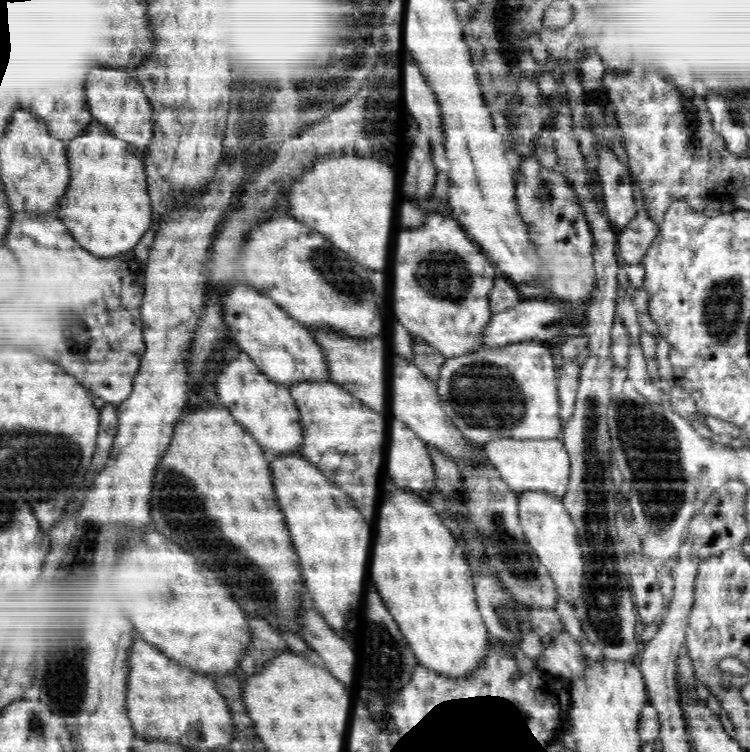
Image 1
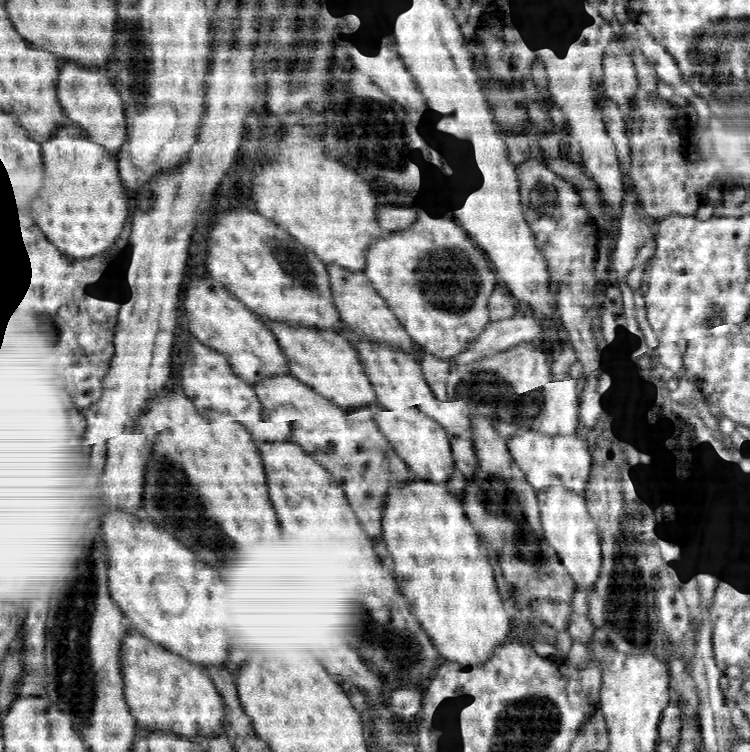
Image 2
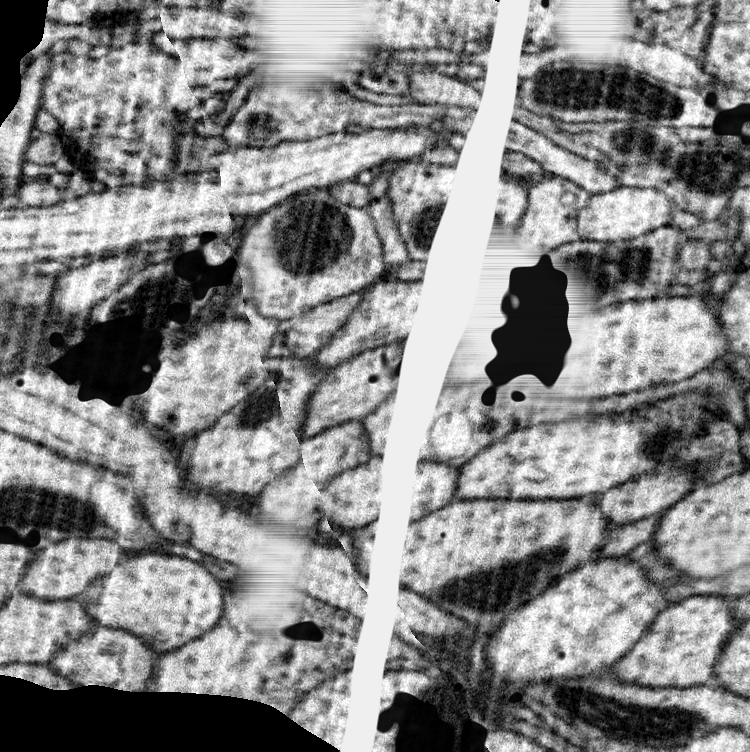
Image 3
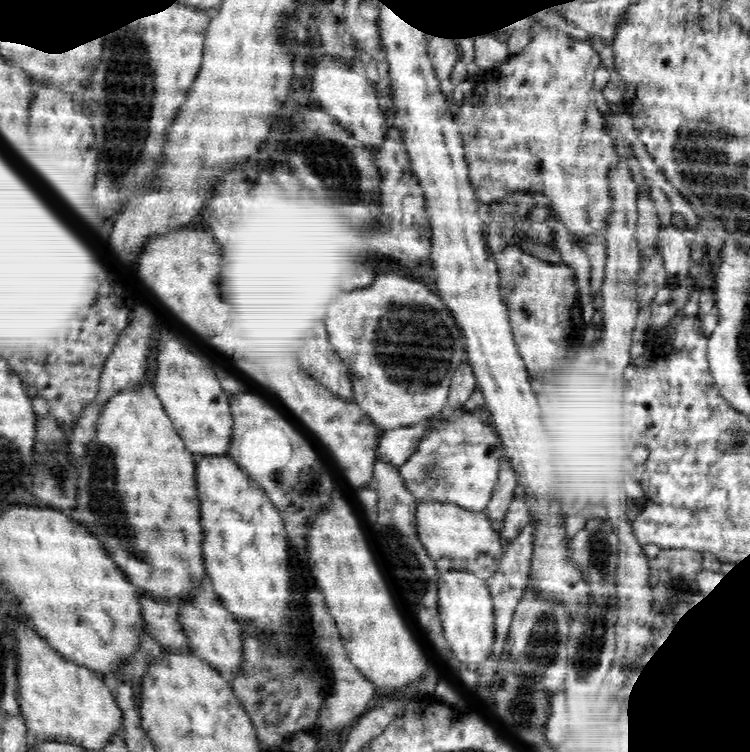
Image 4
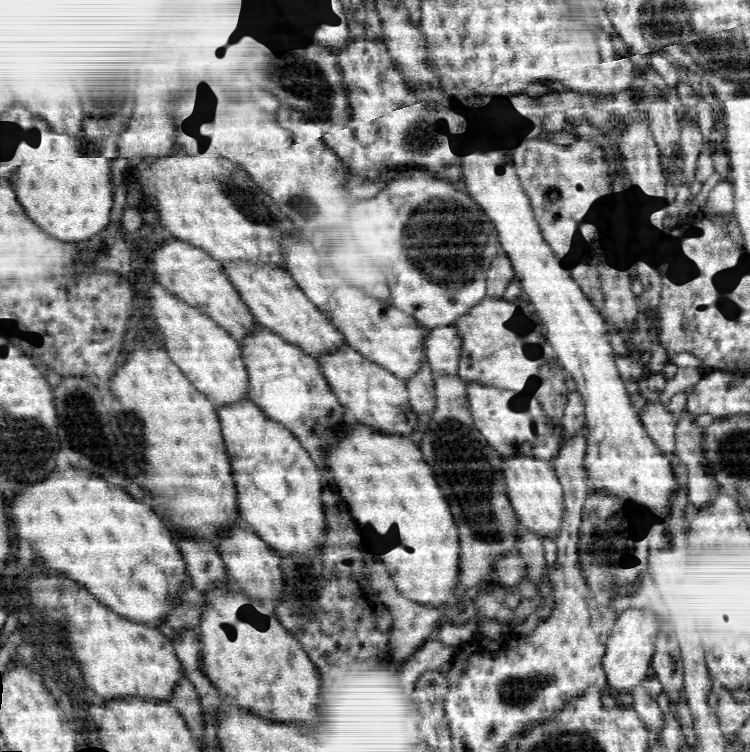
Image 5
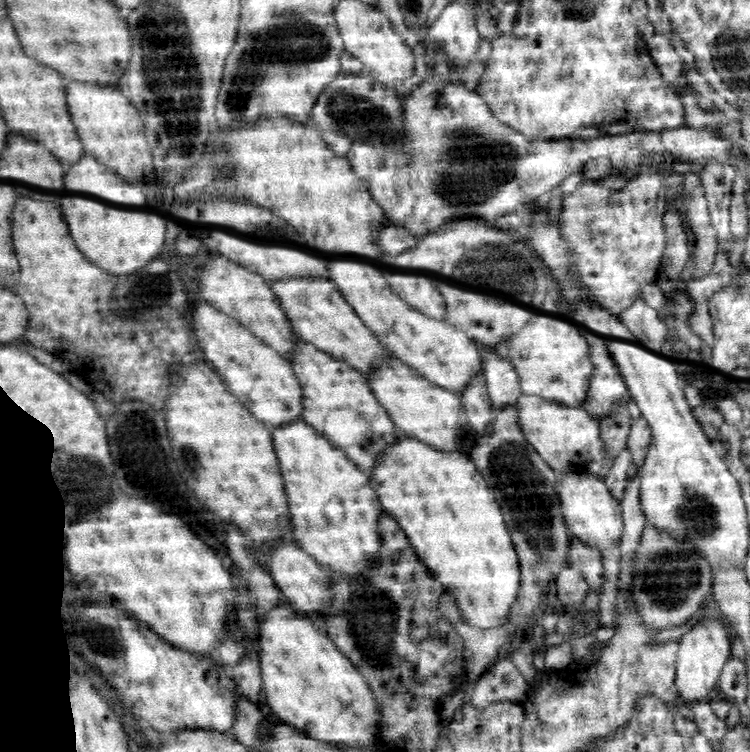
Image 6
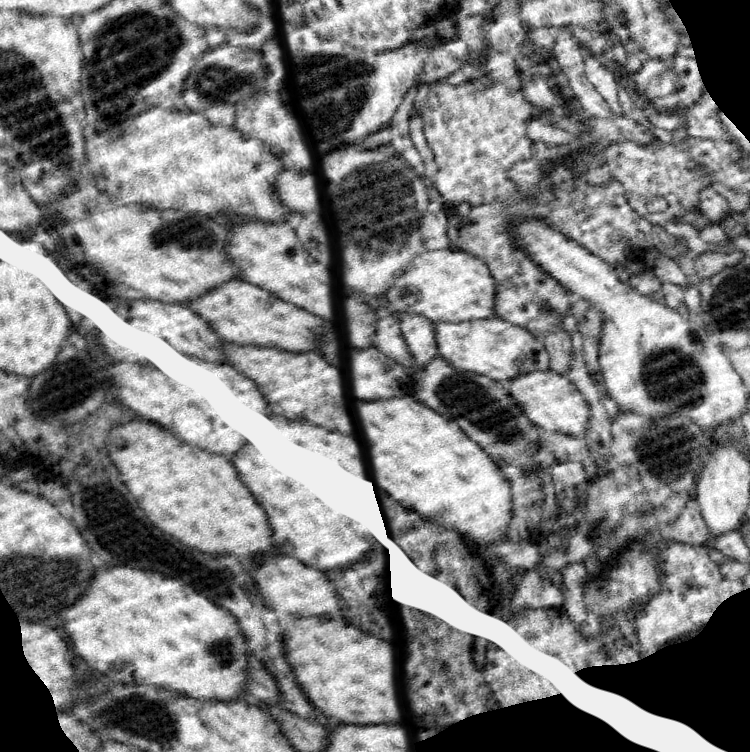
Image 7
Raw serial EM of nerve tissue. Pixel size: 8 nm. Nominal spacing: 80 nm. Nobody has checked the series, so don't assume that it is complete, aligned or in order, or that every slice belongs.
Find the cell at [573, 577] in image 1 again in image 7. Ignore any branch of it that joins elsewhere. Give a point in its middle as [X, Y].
[551, 401]

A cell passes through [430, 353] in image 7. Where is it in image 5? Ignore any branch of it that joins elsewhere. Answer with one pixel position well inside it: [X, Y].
[442, 347]

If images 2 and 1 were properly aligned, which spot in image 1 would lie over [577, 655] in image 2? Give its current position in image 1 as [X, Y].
[550, 657]

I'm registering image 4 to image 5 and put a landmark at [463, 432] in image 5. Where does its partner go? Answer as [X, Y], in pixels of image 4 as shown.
[396, 539]

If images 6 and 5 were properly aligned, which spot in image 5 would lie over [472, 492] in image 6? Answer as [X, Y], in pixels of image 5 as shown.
[408, 468]

